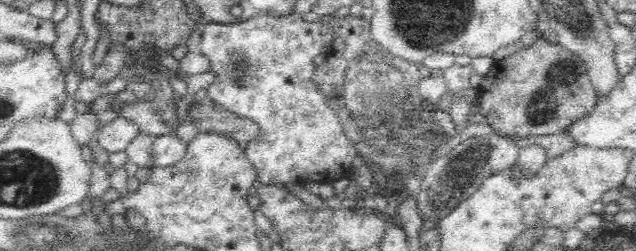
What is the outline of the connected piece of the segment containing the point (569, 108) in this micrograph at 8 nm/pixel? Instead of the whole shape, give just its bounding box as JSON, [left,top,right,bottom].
[476,36,599,138]

